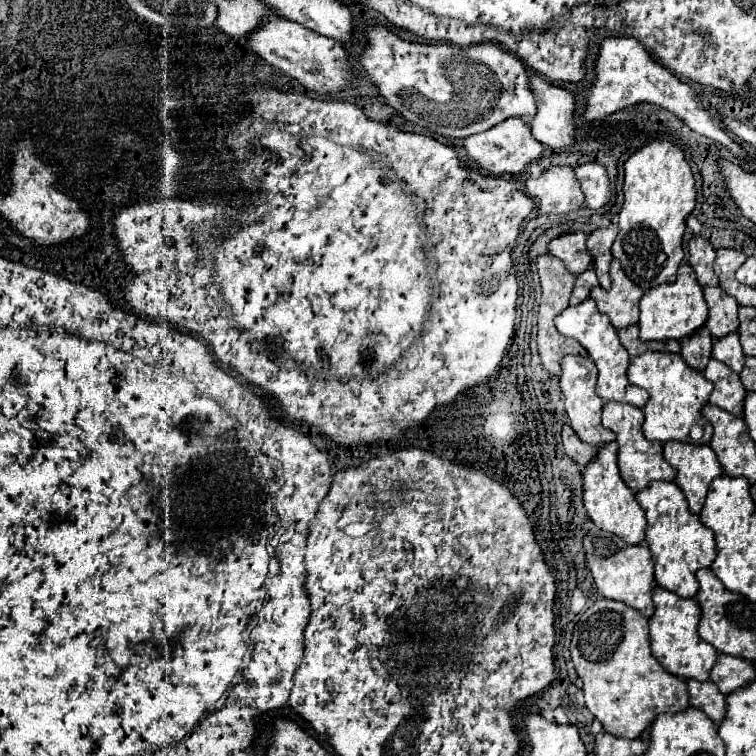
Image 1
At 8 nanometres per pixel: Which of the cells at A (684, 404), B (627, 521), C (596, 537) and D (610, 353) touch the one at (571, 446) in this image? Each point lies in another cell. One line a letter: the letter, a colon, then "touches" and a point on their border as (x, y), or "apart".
A: apart
B: touches (594, 459)
C: apart
D: apart

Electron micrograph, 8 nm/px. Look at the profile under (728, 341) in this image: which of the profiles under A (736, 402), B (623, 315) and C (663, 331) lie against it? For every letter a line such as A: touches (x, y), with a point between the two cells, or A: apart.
A: touches (726, 365)
B: apart
C: apart

